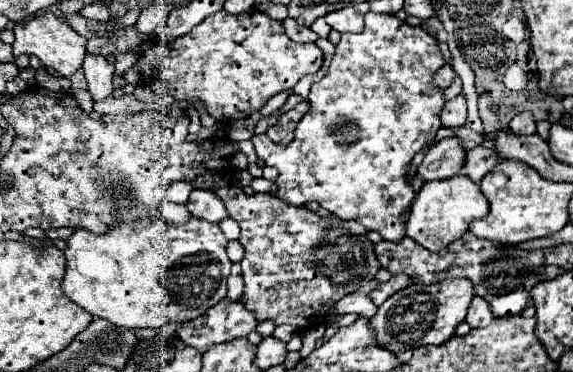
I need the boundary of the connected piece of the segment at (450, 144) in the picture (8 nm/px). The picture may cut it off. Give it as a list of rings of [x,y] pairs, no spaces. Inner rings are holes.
[[[446,137],[424,155],[416,175],[420,175],[424,181],[454,177],[462,169],[462,159],[466,159],[462,141],[458,137]]]

